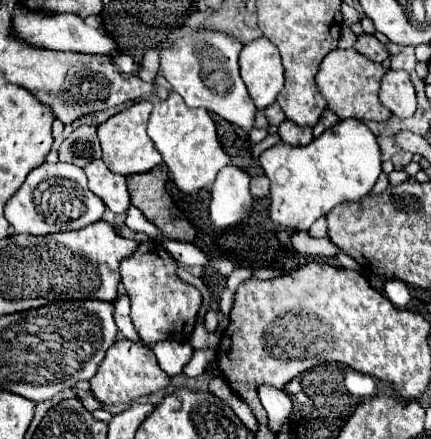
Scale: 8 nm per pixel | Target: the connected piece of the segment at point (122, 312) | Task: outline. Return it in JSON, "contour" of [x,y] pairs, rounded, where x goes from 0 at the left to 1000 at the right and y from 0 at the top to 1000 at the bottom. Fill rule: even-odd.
{"contour":[[[281,672],[267,686],[267,736],[271,736],[271,745],[276,745],[276,754],[285,759],[290,772],[304,772],[304,777],[323,781],[323,763],[313,759],[309,736],[304,736],[302,702],[299,677],[295,672]]]}

